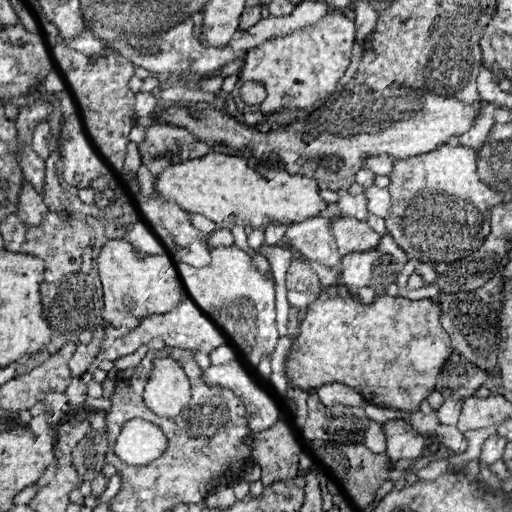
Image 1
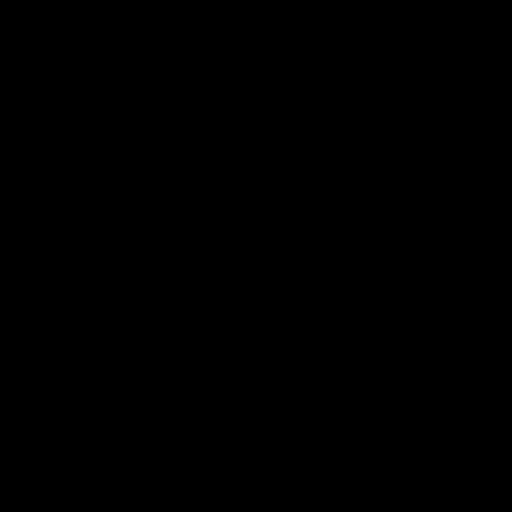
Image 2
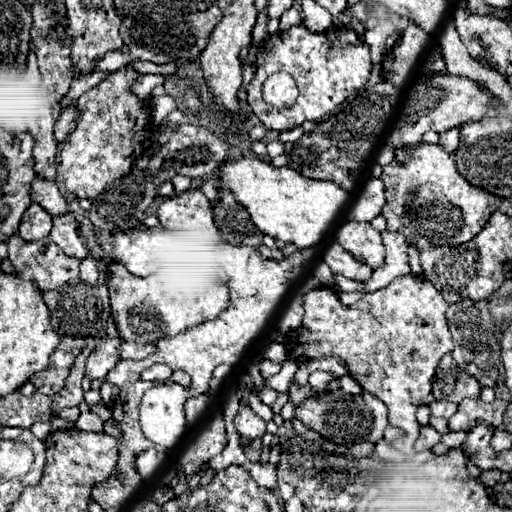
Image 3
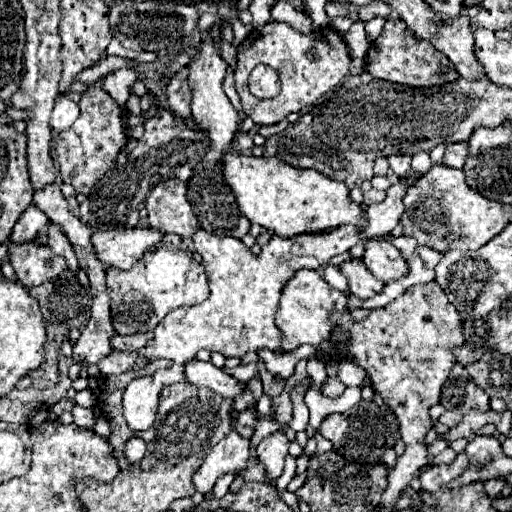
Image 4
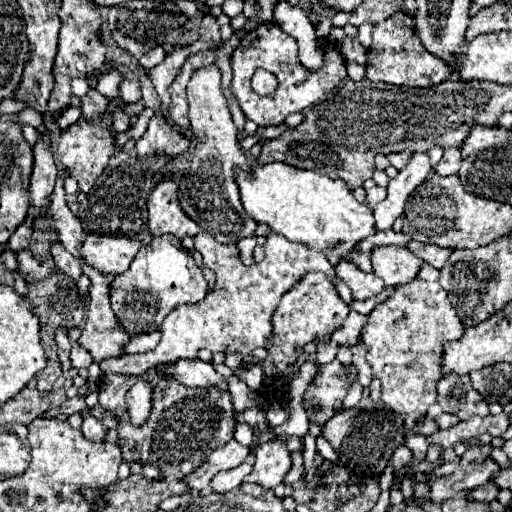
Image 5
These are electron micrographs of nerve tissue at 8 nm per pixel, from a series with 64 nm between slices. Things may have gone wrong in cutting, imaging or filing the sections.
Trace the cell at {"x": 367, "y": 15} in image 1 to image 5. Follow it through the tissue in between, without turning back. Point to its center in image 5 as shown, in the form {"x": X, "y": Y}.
{"x": 351, "y": 49}

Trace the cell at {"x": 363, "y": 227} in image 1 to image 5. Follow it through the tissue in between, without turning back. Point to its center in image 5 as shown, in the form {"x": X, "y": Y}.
{"x": 396, "y": 265}

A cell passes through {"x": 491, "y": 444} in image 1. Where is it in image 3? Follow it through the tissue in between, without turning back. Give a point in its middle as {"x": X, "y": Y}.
{"x": 501, "y": 441}

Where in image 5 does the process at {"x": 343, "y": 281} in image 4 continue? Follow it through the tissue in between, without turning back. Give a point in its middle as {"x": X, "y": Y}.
{"x": 321, "y": 212}

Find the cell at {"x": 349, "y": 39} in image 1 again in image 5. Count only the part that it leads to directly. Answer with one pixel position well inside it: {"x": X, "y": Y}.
{"x": 268, "y": 47}

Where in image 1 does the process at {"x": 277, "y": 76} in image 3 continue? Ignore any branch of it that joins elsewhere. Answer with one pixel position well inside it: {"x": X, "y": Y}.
{"x": 253, "y": 93}

